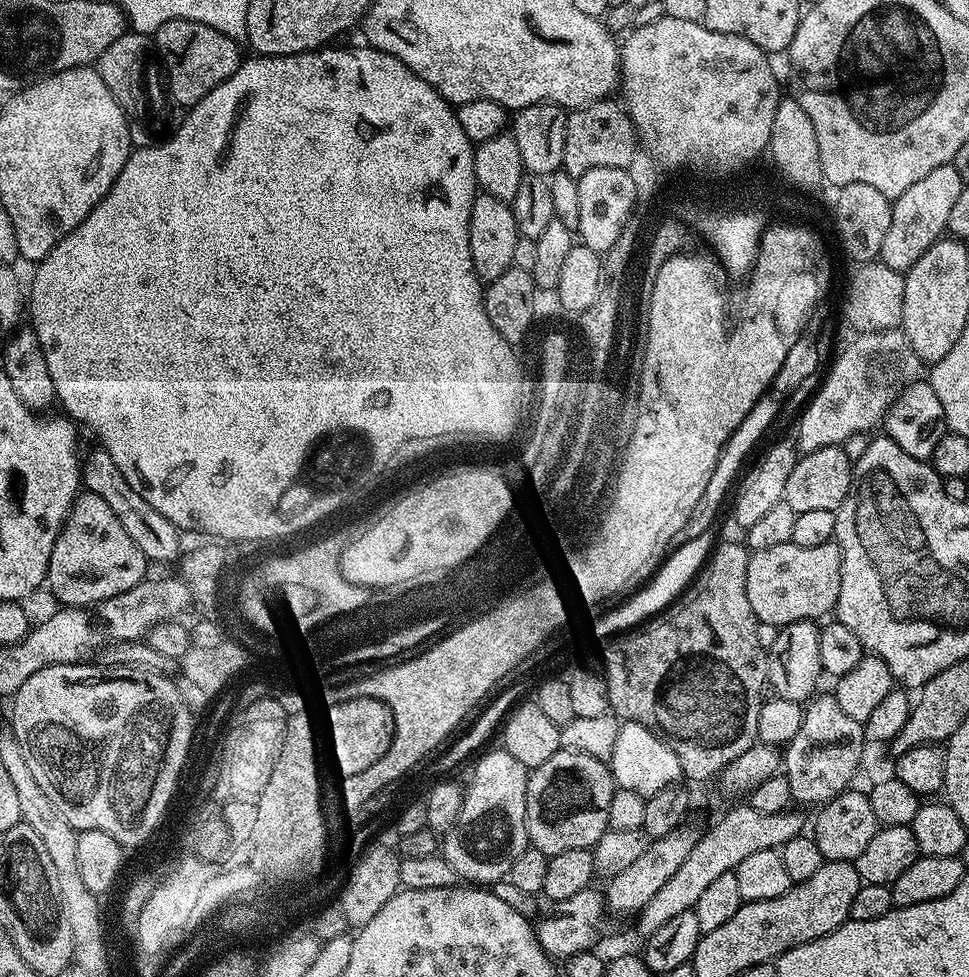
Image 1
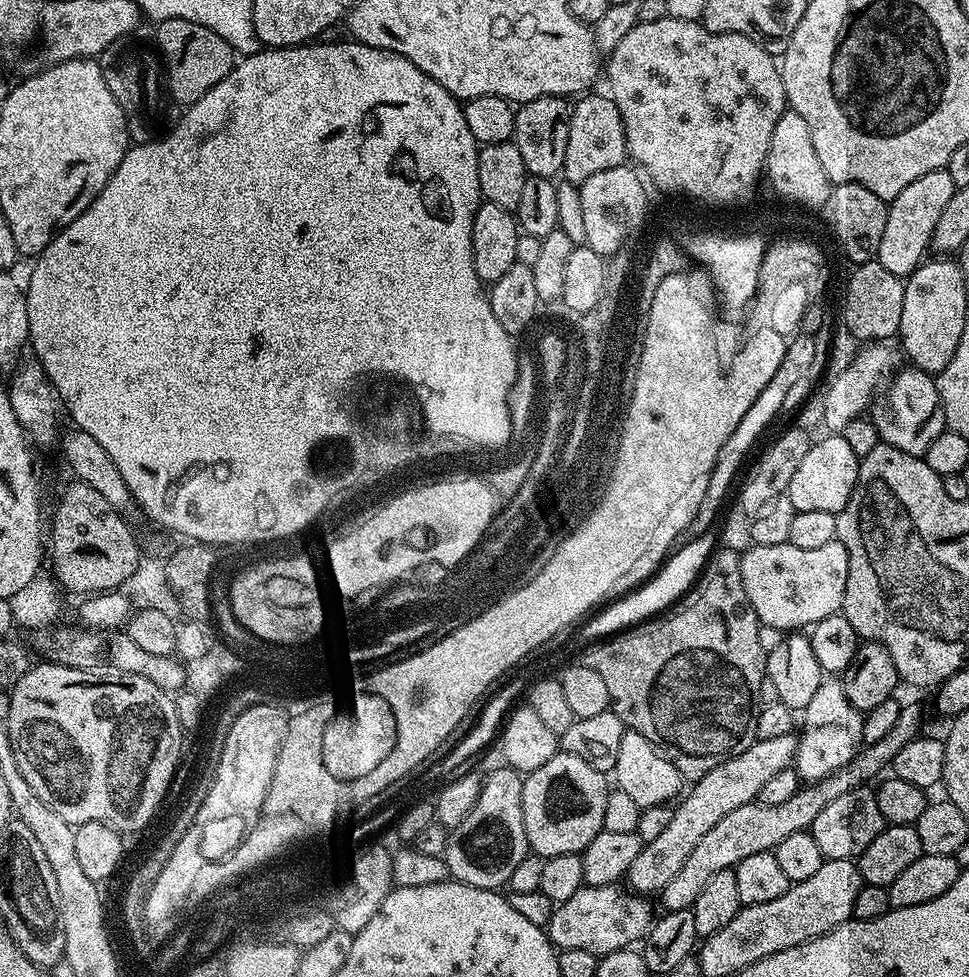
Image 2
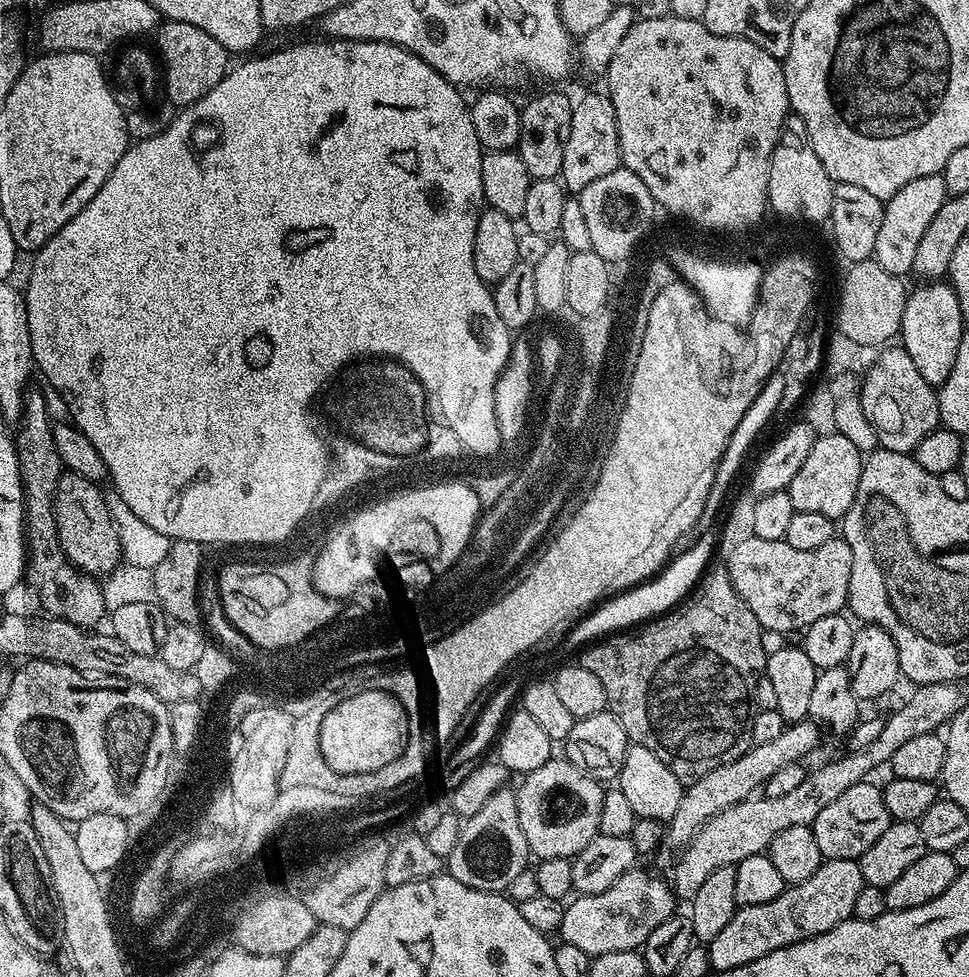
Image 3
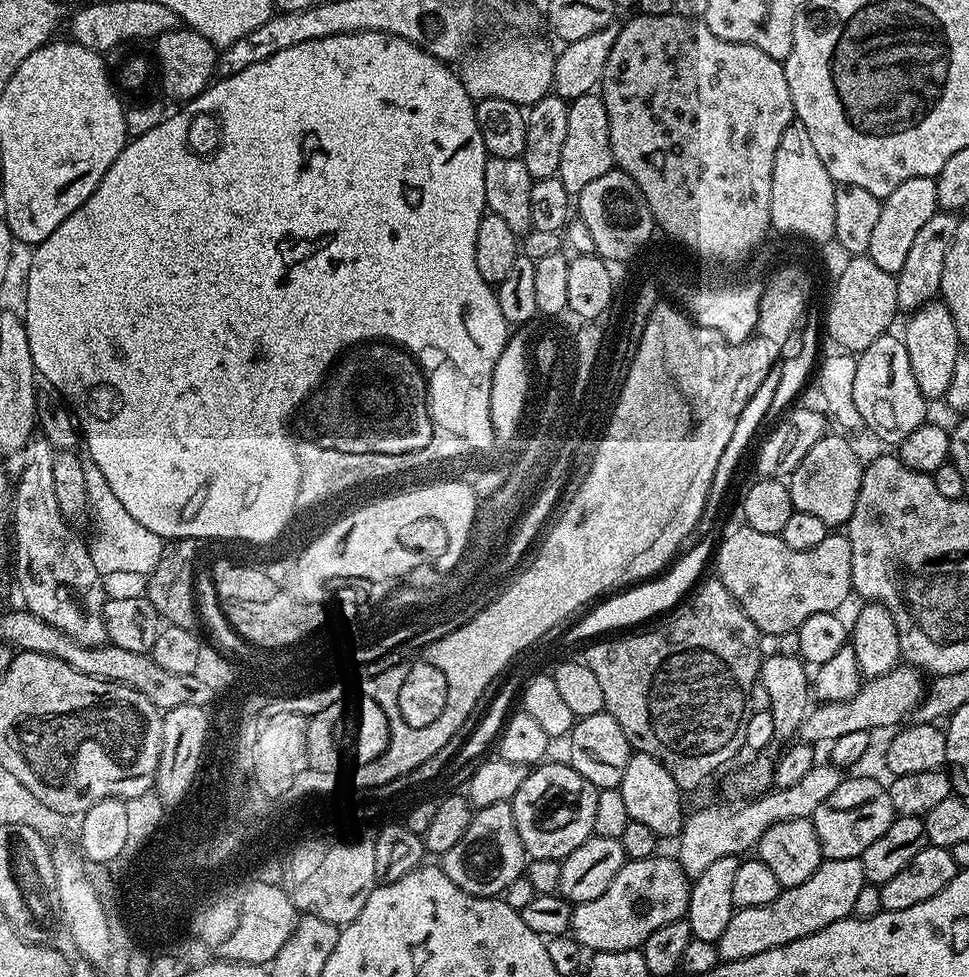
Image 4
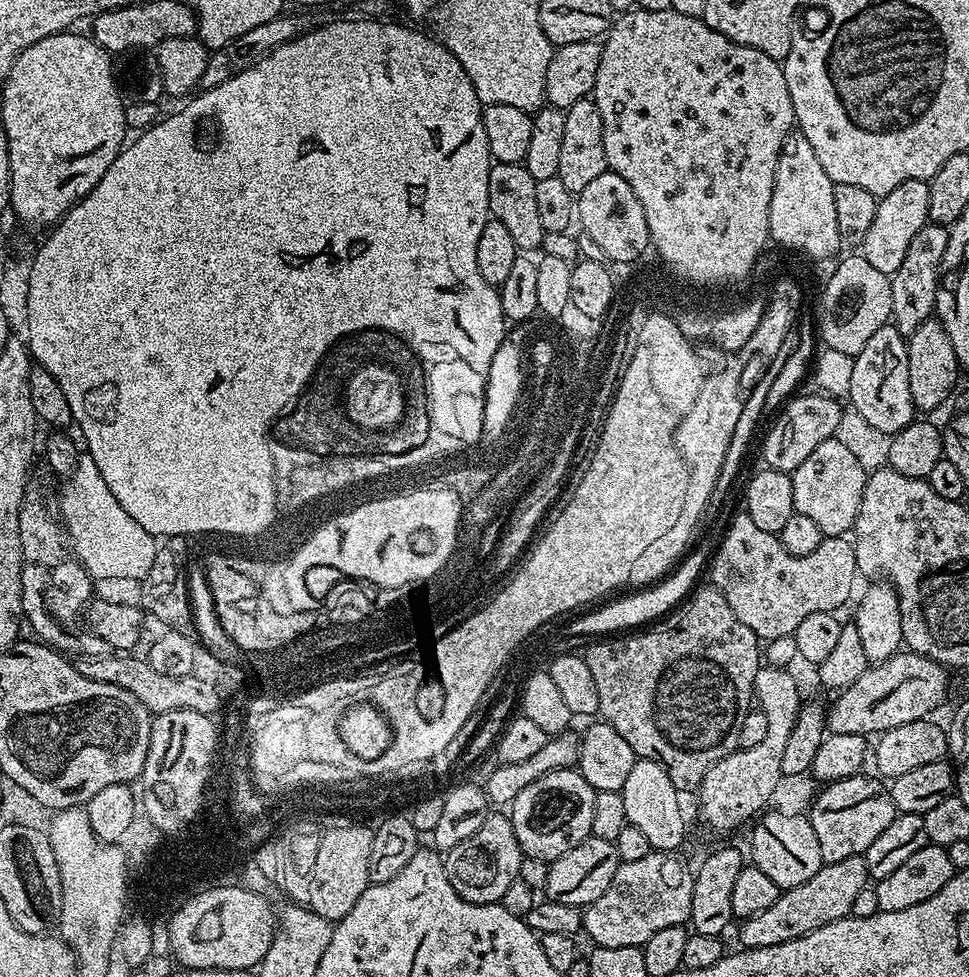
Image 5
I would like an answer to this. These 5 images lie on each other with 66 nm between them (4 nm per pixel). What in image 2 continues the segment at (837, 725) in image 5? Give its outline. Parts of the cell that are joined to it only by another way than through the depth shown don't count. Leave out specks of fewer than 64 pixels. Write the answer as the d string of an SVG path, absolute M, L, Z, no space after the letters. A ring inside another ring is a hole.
M795 731L781 734L778 738L757 738L746 750L742 750L742 754L714 766L714 770L695 781L675 805L664 833L654 838L654 842L644 844L638 858L630 862L627 887L645 898L655 897L655 892L656 895L663 893L665 886L674 882L678 870L682 870L686 858L690 858L694 846L702 842L702 838L713 826L718 826L718 822L722 822L730 810L738 810L738 806L753 803L759 797L762 786L766 786L774 774L782 774L782 770L793 767L797 739Z

